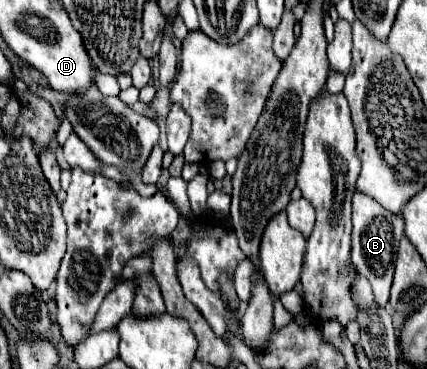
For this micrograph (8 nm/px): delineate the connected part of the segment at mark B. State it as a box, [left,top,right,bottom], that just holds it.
[351,191,403,307]

